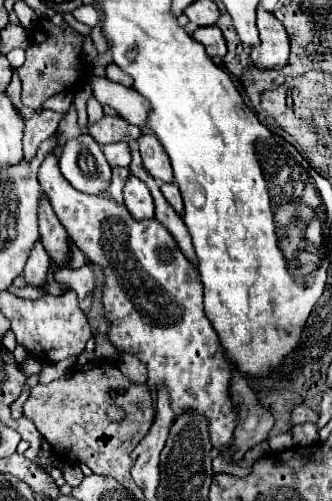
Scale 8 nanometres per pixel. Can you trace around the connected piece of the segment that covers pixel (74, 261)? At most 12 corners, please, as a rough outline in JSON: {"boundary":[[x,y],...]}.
{"boundary":[[70,242],[70,262],[72,268],[82,268],[86,264],[86,256]]}

